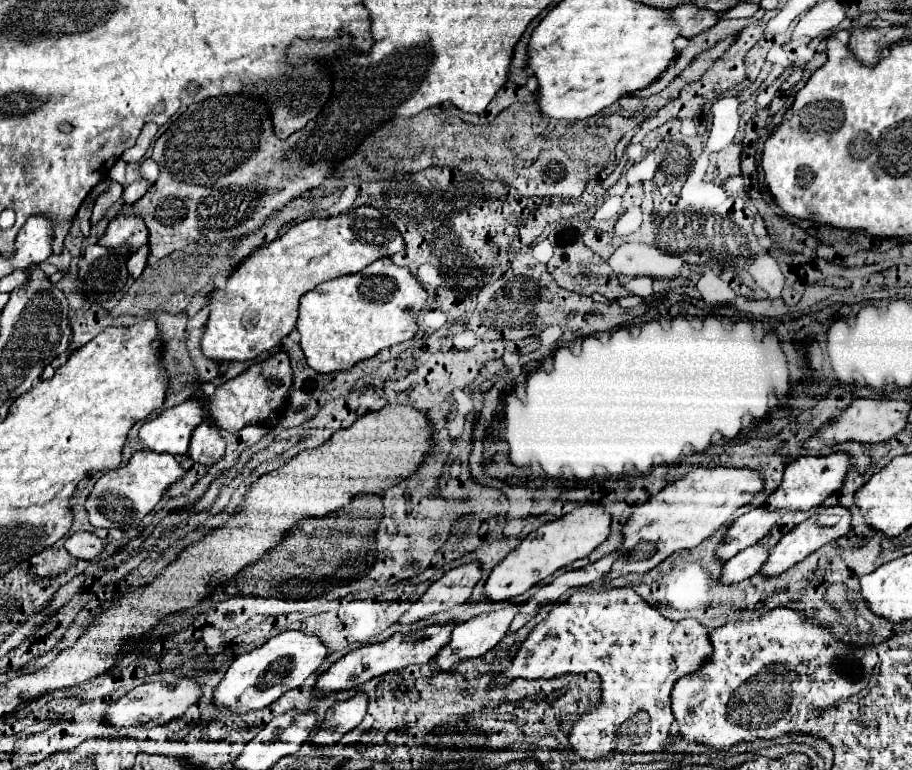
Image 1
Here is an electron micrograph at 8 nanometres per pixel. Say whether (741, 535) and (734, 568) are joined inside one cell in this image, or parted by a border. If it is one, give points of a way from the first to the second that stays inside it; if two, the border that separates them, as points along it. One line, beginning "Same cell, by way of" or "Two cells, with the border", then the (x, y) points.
Two cells, with the border (725, 563), (730, 558), (736, 556), (736, 554), (742, 552), (744, 548), (762, 541)

